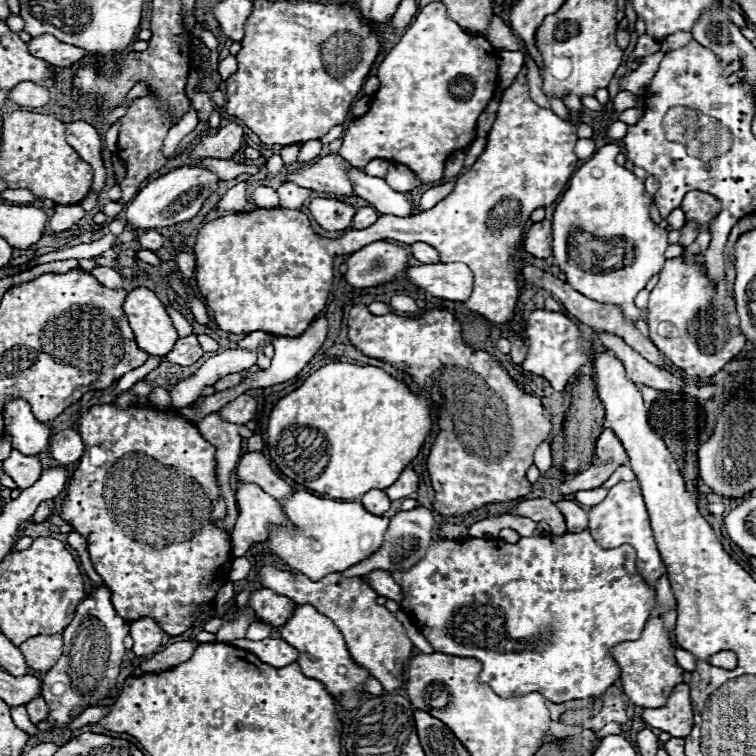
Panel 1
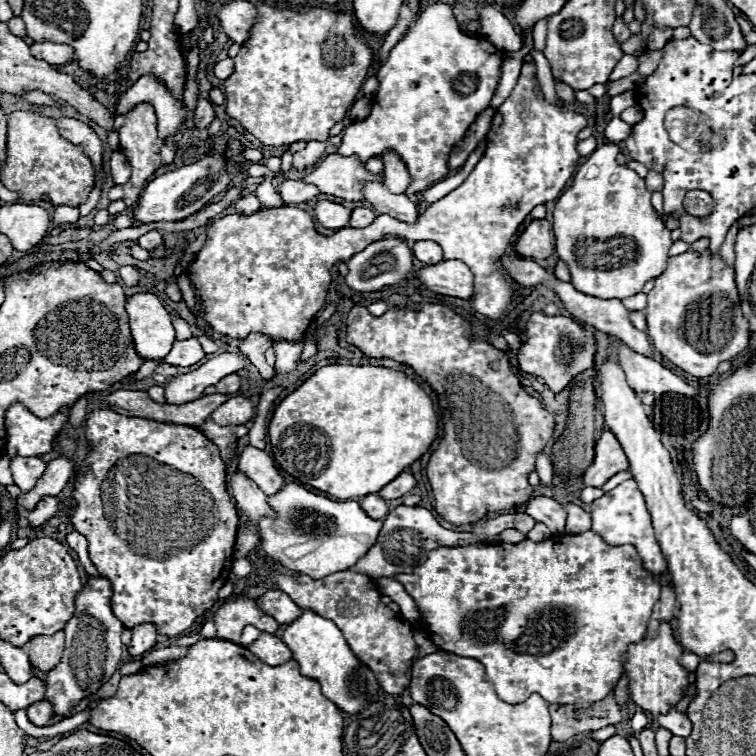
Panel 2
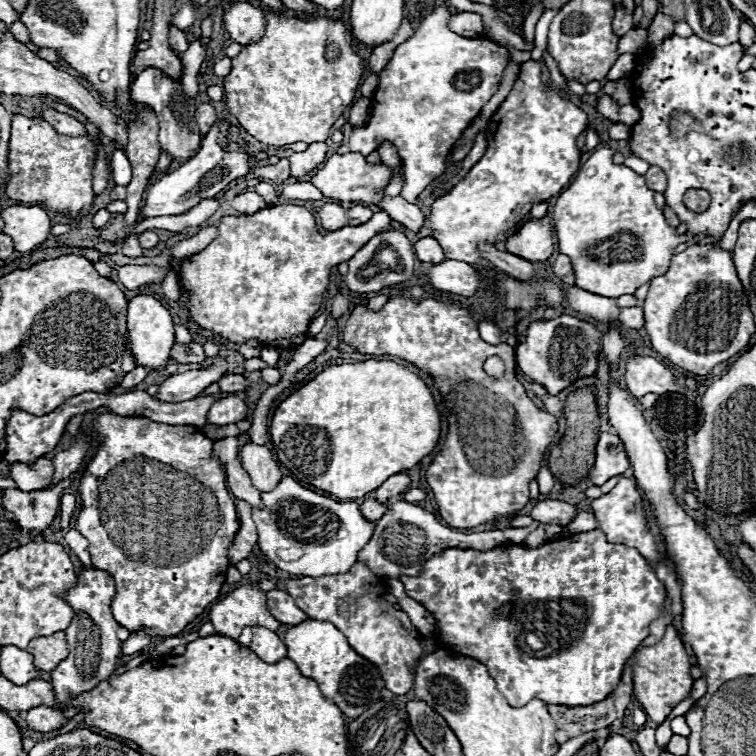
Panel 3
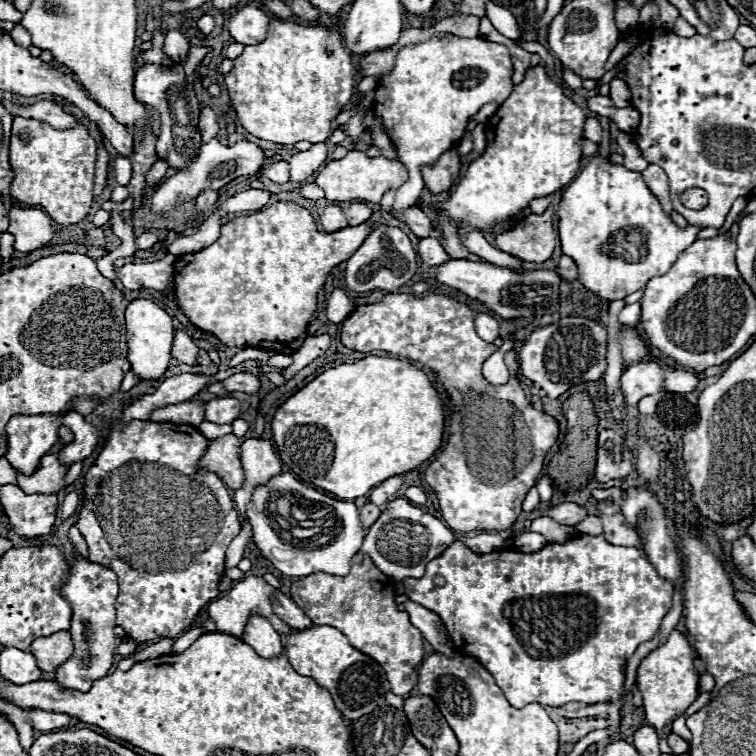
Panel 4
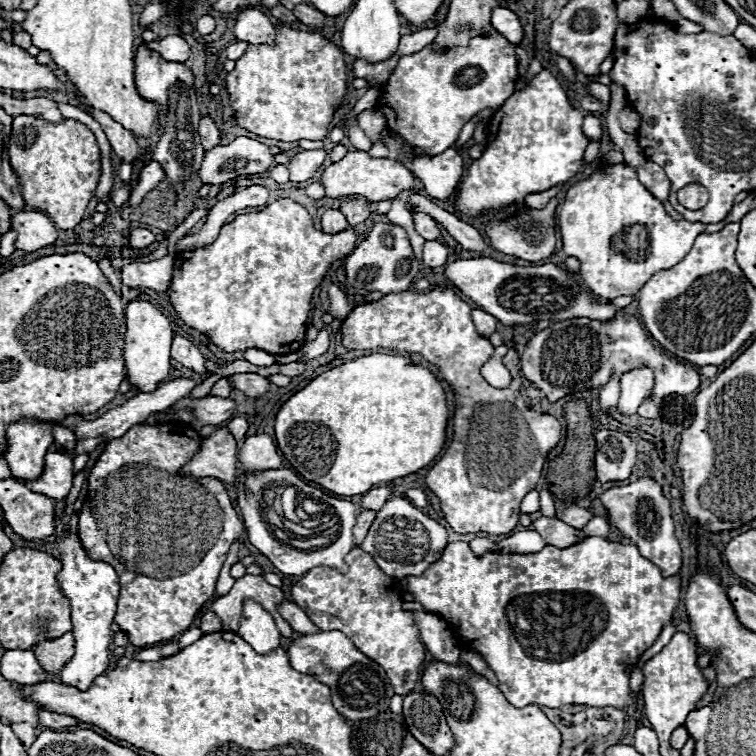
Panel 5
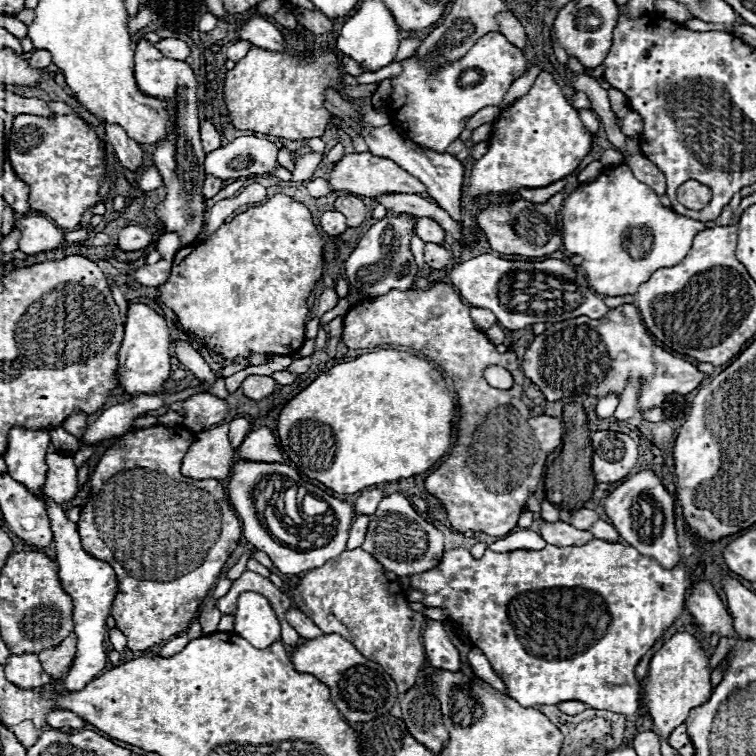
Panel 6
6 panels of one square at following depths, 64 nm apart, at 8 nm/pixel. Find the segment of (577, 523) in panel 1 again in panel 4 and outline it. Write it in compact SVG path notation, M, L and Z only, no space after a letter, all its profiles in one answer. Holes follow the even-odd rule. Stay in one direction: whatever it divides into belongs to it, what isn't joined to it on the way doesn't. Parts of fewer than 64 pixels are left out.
M586 516L584 520L580 520L578 524L574 524L576 532L582 534L602 534L602 520L598 516Z

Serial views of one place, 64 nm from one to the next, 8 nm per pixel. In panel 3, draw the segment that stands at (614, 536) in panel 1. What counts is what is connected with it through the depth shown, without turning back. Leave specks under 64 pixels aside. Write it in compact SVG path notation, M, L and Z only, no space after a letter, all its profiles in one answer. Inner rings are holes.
M622 478L614 490L610 490L608 494L592 500L592 510L594 516L598 520L598 530L602 530L608 538L608 542L612 544L626 544L626 546L634 546L640 550L640 554L648 560L650 566L656 566L658 560L662 560L656 540L650 532L648 520L646 520L646 512L644 510L632 510L632 506L640 506L642 504L642 494L636 488L636 482L630 478Z

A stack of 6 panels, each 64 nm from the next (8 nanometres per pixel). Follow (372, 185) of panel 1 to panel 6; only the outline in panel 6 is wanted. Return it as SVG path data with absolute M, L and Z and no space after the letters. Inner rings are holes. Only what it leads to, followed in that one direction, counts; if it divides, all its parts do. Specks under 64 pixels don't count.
M420 216L416 220L416 234L424 242L434 242L434 244L442 244L446 238L446 232L432 218L426 218L426 216Z

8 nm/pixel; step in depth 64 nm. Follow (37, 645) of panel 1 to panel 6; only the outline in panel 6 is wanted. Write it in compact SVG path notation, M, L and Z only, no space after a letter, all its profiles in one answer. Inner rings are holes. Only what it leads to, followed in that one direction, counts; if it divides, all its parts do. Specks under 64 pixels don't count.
M70 634L62 644L38 652L38 658L42 662L42 668L52 676L52 678L64 678L68 668L72 666L76 658L76 636Z

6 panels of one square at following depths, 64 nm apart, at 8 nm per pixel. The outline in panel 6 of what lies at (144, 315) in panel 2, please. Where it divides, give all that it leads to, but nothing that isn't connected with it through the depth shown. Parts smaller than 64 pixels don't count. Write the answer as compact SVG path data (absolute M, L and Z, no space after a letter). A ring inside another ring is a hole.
M130 304L126 334L118 354L118 380L126 394L156 394L170 376L170 328L156 310L146 304Z

